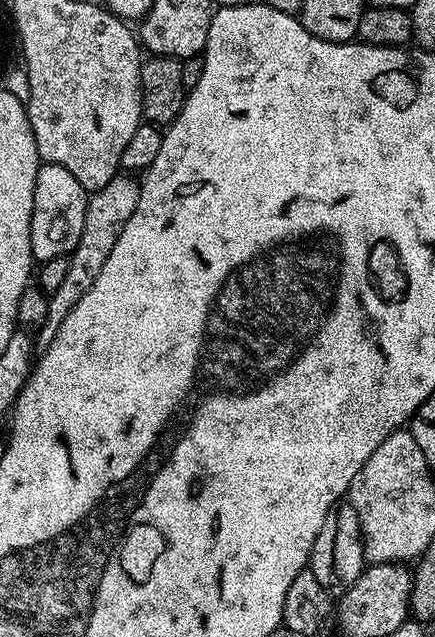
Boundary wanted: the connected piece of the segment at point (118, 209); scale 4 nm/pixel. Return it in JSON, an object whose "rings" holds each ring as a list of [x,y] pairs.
{"rings":[[[117,173],[112,180],[102,189],[91,192],[86,205],[86,221],[82,225],[82,237],[78,237],[78,245],[73,249],[71,255],[67,256],[68,268],[66,278],[62,285],[54,289],[47,296],[48,308],[44,311],[44,324],[40,332],[35,332],[34,343],[37,348],[43,349],[54,341],[62,321],[66,321],[66,313],[82,301],[86,289],[94,285],[94,277],[102,273],[102,265],[106,265],[106,257],[110,257],[110,249],[114,249],[114,241],[122,237],[122,229],[126,229],[126,221],[134,217],[134,209],[138,209],[138,197],[140,196],[140,183],[131,174]]]}

